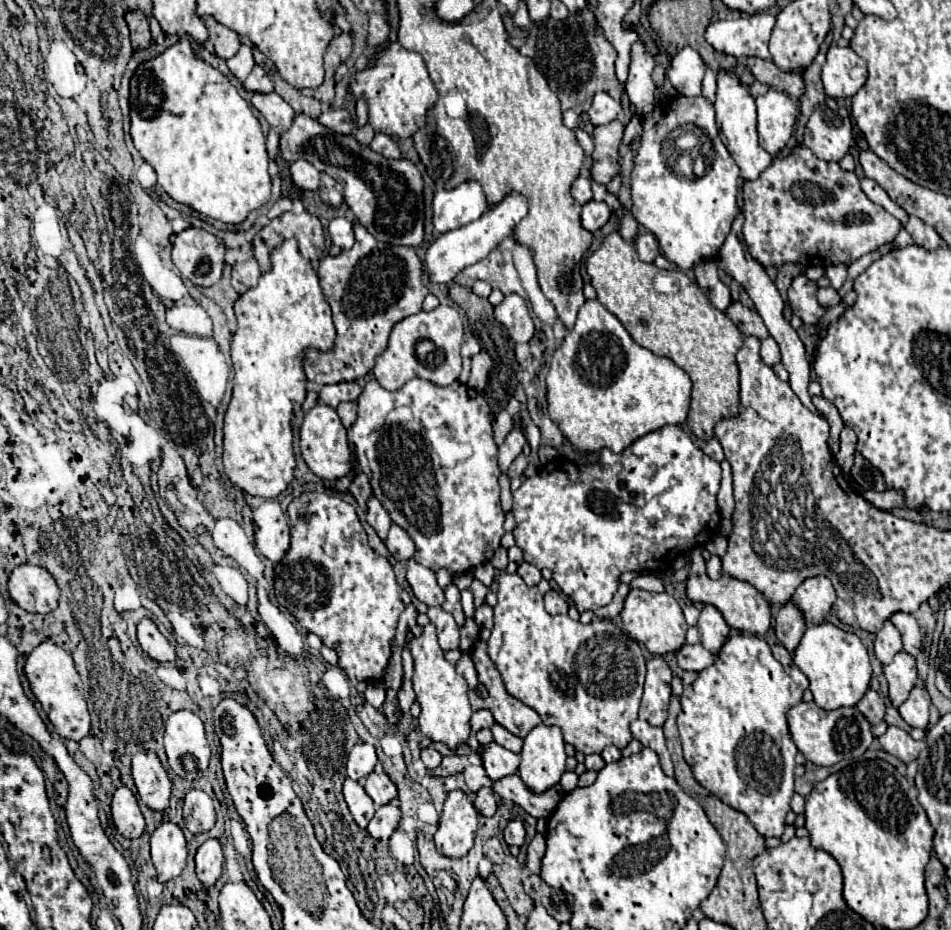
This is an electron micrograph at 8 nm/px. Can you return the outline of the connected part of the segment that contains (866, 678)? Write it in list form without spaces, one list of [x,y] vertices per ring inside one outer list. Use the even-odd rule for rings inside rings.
[[[830,622],[808,626],[800,646],[794,652],[794,662],[810,680],[814,702],[828,712],[842,706],[856,706],[870,686],[872,668],[864,644],[856,634],[840,630]]]

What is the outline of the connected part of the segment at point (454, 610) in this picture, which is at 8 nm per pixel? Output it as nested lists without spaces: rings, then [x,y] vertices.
[[[450,584],[444,588],[444,592],[446,592],[446,600],[444,600],[442,608],[454,616],[458,626],[462,626],[464,624],[464,612],[462,612],[462,604],[460,604],[460,590],[454,584]]]

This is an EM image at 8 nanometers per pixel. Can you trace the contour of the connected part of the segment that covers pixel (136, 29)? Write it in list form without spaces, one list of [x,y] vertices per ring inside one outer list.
[[[132,10],[132,12],[126,12],[126,22],[130,26],[132,46],[134,48],[148,48],[150,42],[152,42],[148,16],[142,10]]]

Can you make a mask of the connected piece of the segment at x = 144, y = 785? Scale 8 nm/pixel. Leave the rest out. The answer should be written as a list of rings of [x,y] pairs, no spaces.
[[[140,750],[132,756],[132,776],[138,794],[148,808],[164,810],[168,806],[172,782],[154,752]]]

